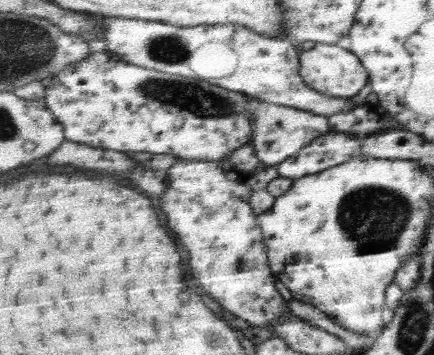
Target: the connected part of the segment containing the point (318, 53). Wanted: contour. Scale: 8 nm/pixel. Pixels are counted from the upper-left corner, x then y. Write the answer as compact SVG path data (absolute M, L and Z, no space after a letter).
M317 43L311 50L301 54L301 72L306 83L330 97L342 97L352 99L356 97L366 85L370 84L370 73L362 63L362 58L354 53L352 49L343 49L328 43Z

